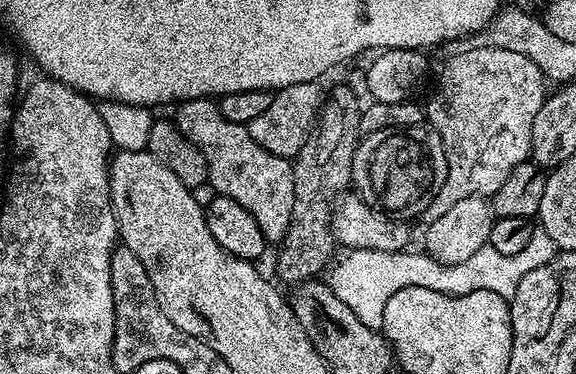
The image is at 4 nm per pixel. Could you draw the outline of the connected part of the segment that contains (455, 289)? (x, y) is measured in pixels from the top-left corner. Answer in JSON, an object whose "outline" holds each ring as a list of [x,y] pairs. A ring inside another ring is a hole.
{"outline":[[[533,229],[530,236],[530,244],[517,252],[515,256],[502,256],[502,252],[494,252],[490,245],[478,248],[474,256],[462,260],[462,264],[447,266],[438,260],[434,260],[427,252],[420,254],[408,254],[401,252],[378,252],[377,250],[348,250],[345,258],[340,263],[337,261],[331,267],[330,285],[334,296],[362,320],[370,328],[380,330],[384,325],[384,309],[386,300],[394,296],[394,292],[402,292],[402,288],[421,286],[422,288],[434,288],[434,292],[443,294],[465,294],[466,292],[498,292],[498,296],[512,299],[522,276],[526,272],[534,272],[534,268],[542,268],[542,264],[550,264],[558,253],[554,240],[545,230]],[[337,265],[337,266],[336,266]],[[336,266],[336,267],[335,267]]]}

